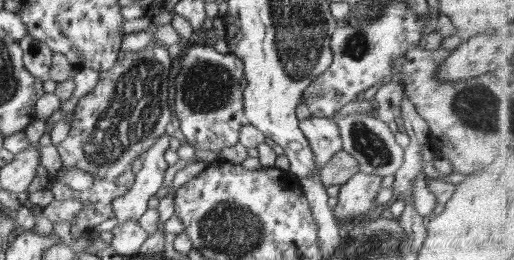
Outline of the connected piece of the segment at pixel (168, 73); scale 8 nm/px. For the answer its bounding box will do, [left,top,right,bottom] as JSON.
[45,41,181,240]

